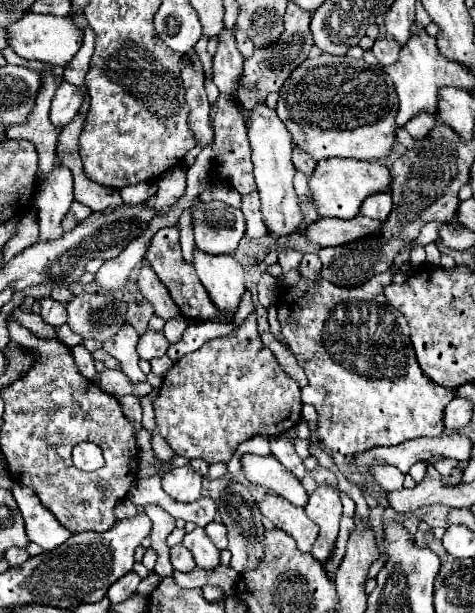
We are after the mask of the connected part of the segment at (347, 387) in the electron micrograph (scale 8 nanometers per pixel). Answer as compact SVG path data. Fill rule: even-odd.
M412 244L396 256L388 272L370 278L364 286L340 288L322 276L316 280L300 276L298 284L282 288L276 302L282 338L308 376L308 386L302 388L302 400L312 404L318 412L320 424L316 438L326 448L344 456L360 454L374 446L396 446L412 438L434 438L444 430L442 414L446 404L454 398L454 390L434 386L434 382L422 374L412 350L408 322L382 294L382 288L392 280L392 270L410 260L410 248Z

